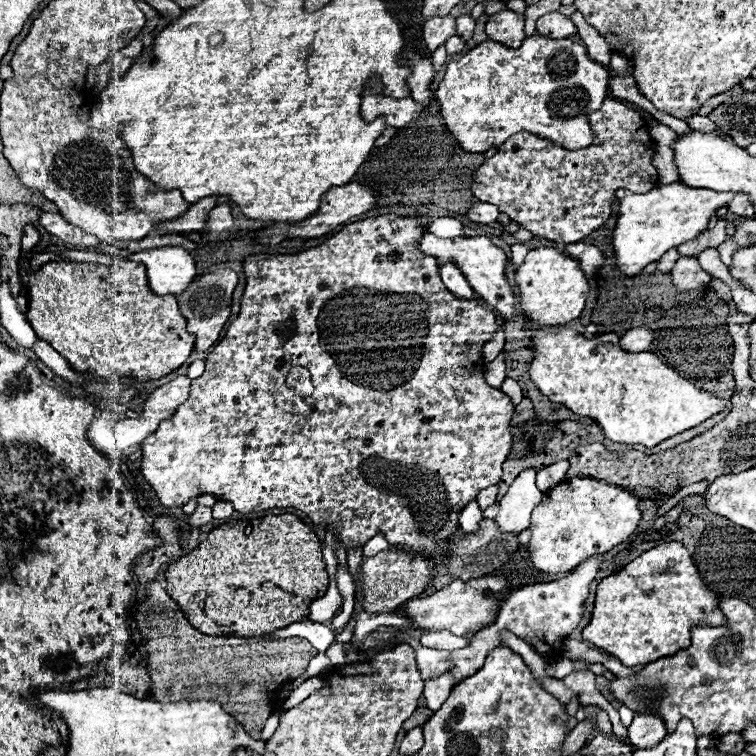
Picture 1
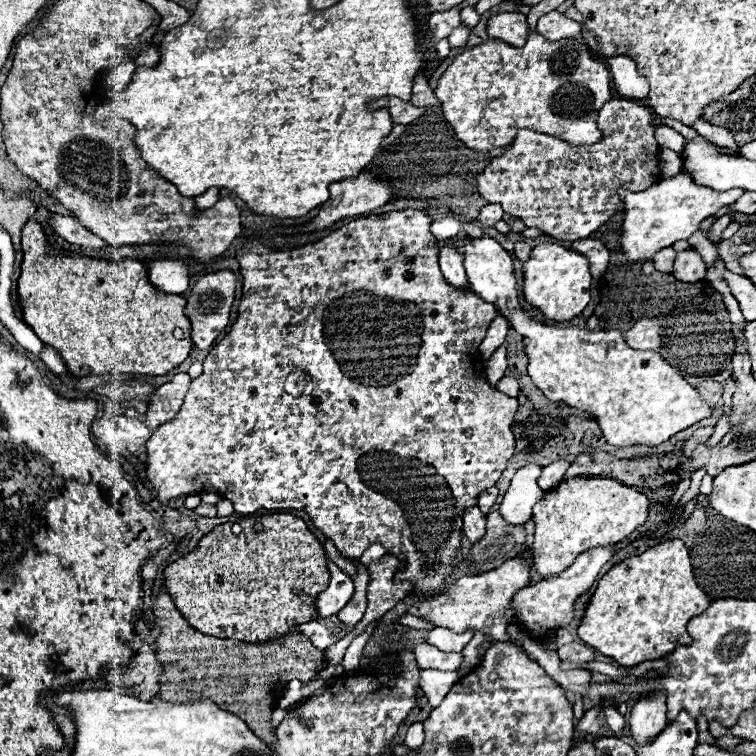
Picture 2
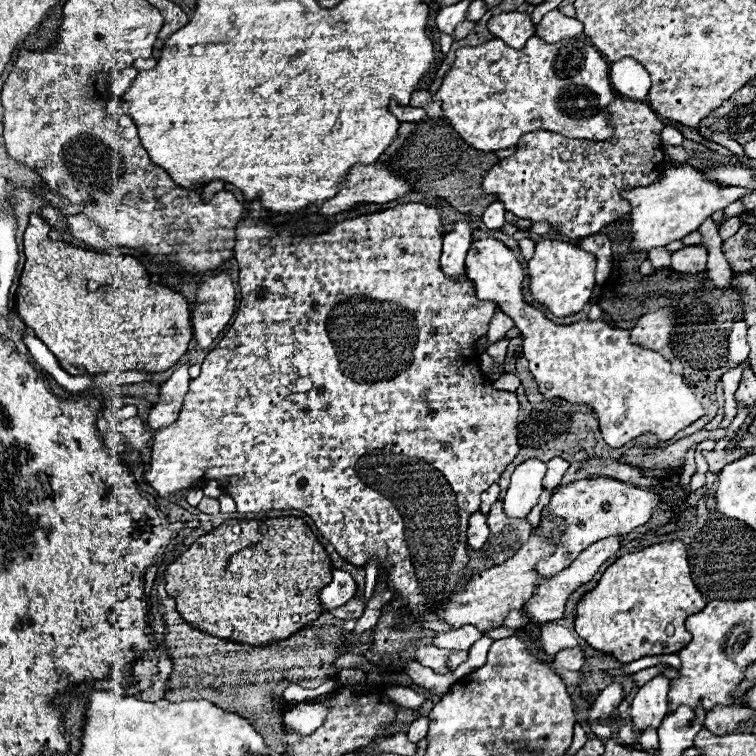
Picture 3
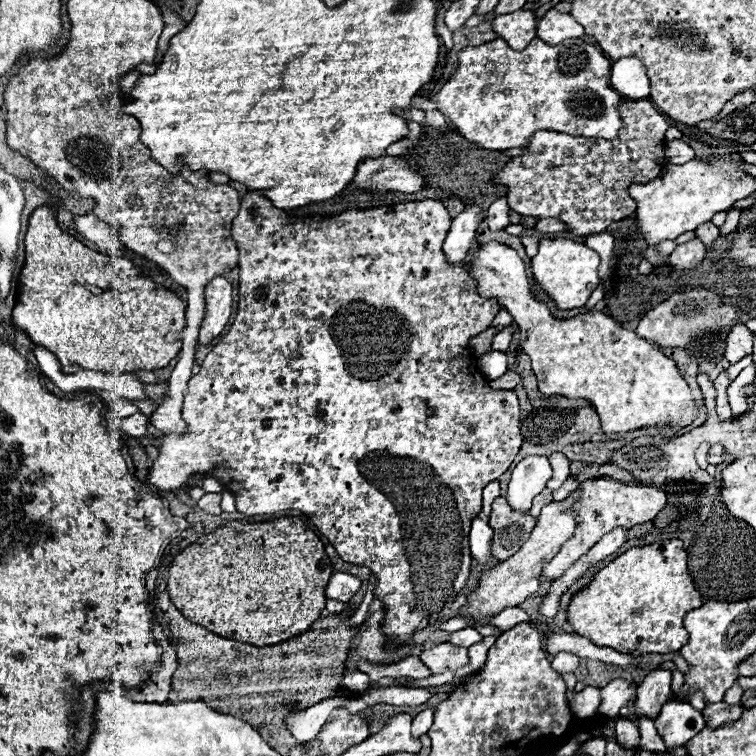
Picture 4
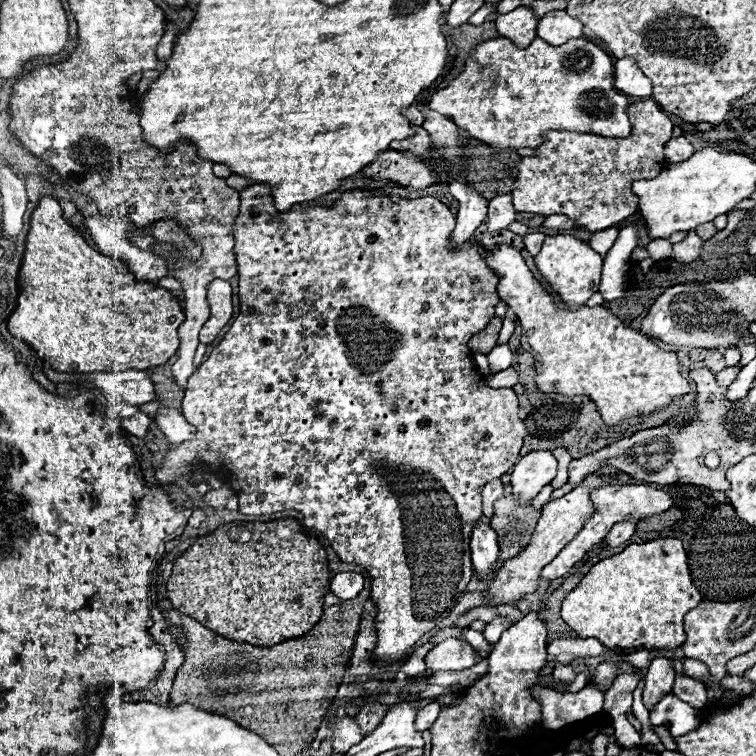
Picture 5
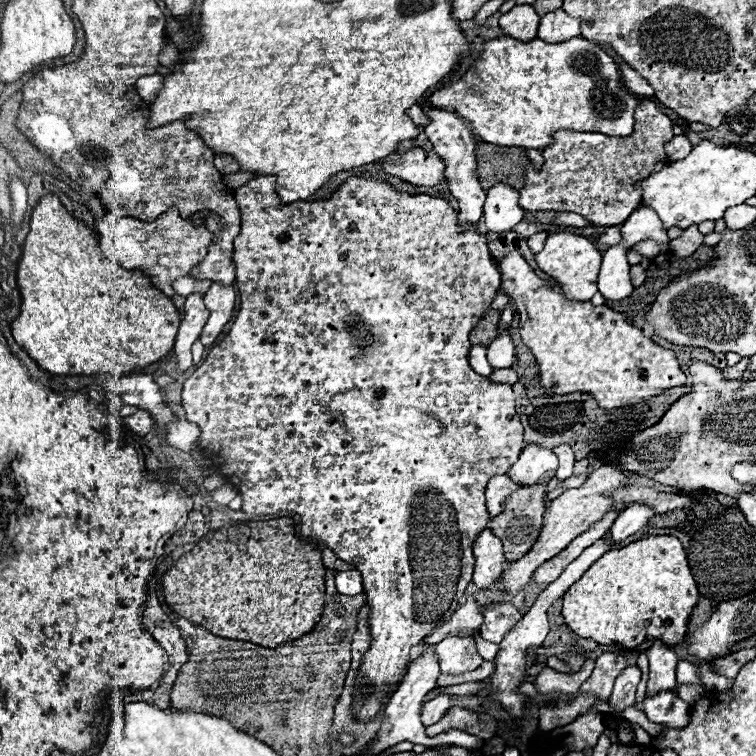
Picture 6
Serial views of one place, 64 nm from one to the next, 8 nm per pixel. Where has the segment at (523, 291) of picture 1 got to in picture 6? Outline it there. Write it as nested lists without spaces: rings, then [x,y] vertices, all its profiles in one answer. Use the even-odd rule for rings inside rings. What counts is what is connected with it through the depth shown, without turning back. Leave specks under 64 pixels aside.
[[[566,232],[550,234],[544,248],[536,254],[536,262],[542,272],[546,272],[556,280],[556,284],[562,288],[568,300],[588,302],[598,292],[596,282],[598,282],[598,272],[602,264],[602,254],[596,250],[596,246],[590,240],[582,236],[566,234]]]

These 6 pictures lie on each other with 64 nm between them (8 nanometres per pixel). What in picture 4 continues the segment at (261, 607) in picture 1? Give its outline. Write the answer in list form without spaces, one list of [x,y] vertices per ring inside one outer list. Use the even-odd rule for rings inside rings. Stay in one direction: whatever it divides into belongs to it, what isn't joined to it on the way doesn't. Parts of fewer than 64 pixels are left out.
[[[292,516],[256,524],[232,520],[182,550],[168,572],[168,594],[186,620],[222,638],[270,646],[302,634],[320,618],[326,606],[324,588],[332,576],[332,566],[320,538],[300,518]]]

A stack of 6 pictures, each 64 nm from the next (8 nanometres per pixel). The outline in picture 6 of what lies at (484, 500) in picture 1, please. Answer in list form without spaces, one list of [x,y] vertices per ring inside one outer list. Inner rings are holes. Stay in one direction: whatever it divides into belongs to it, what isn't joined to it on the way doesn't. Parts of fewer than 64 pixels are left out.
[[[506,474],[504,476],[496,476],[488,482],[486,486],[486,508],[488,508],[488,514],[494,518],[496,514],[502,512],[502,502],[514,492],[518,490],[520,486],[514,484]]]

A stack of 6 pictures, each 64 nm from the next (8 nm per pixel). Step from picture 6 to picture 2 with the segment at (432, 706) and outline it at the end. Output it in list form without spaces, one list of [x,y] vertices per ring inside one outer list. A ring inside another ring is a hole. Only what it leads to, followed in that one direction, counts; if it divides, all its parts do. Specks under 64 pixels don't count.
[[[416,722],[408,728],[408,734],[406,734],[406,740],[404,744],[410,748],[410,750],[416,750],[420,748],[424,742],[424,730],[422,730],[422,722]]]

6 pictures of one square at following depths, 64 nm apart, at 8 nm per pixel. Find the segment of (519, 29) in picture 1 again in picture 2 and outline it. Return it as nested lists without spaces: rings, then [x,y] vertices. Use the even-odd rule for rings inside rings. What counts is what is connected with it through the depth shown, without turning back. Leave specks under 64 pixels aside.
[[[502,12],[488,20],[486,32],[490,38],[502,40],[510,46],[524,46],[524,40],[528,38],[528,26],[526,16],[520,12]]]

